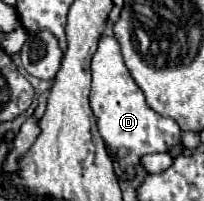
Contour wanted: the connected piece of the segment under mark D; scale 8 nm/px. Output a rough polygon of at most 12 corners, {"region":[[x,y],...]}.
{"region":[[115,37],[91,61],[91,109],[133,177],[181,129],[147,105]]}

